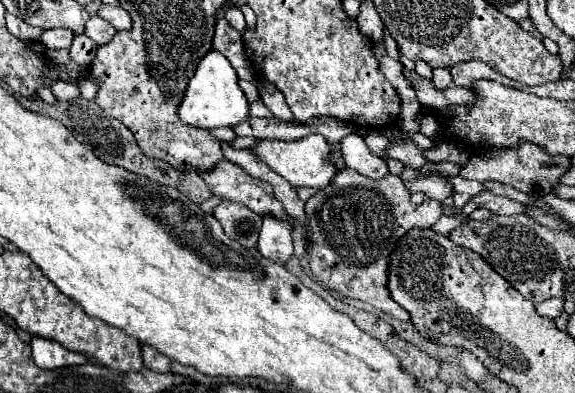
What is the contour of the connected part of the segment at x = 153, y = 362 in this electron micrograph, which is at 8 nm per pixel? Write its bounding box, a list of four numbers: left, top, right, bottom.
[144,346,172,372]

